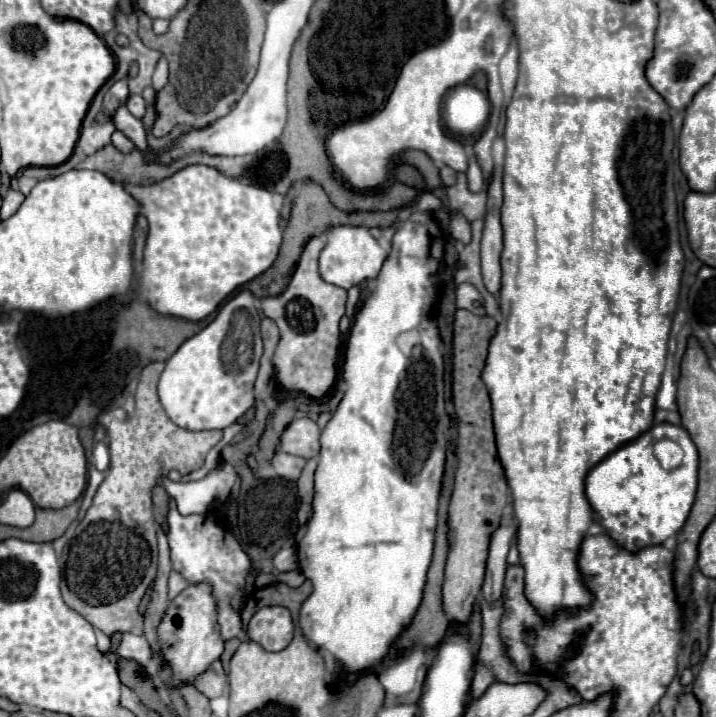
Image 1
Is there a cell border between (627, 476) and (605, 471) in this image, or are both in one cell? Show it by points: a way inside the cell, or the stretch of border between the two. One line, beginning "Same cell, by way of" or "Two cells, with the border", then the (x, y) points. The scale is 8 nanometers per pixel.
Same cell, by way of (616, 471)

